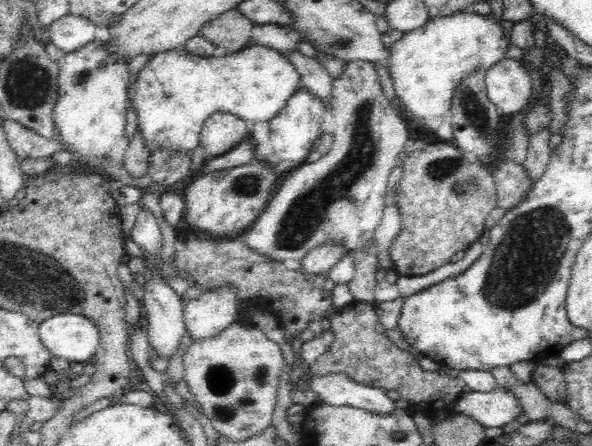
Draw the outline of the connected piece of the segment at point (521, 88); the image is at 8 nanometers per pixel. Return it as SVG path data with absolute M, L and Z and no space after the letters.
M510 58L500 60L500 62L486 71L485 85L490 102L497 106L502 115L514 114L514 112L524 110L528 106L528 98L532 96L532 80L521 60Z

